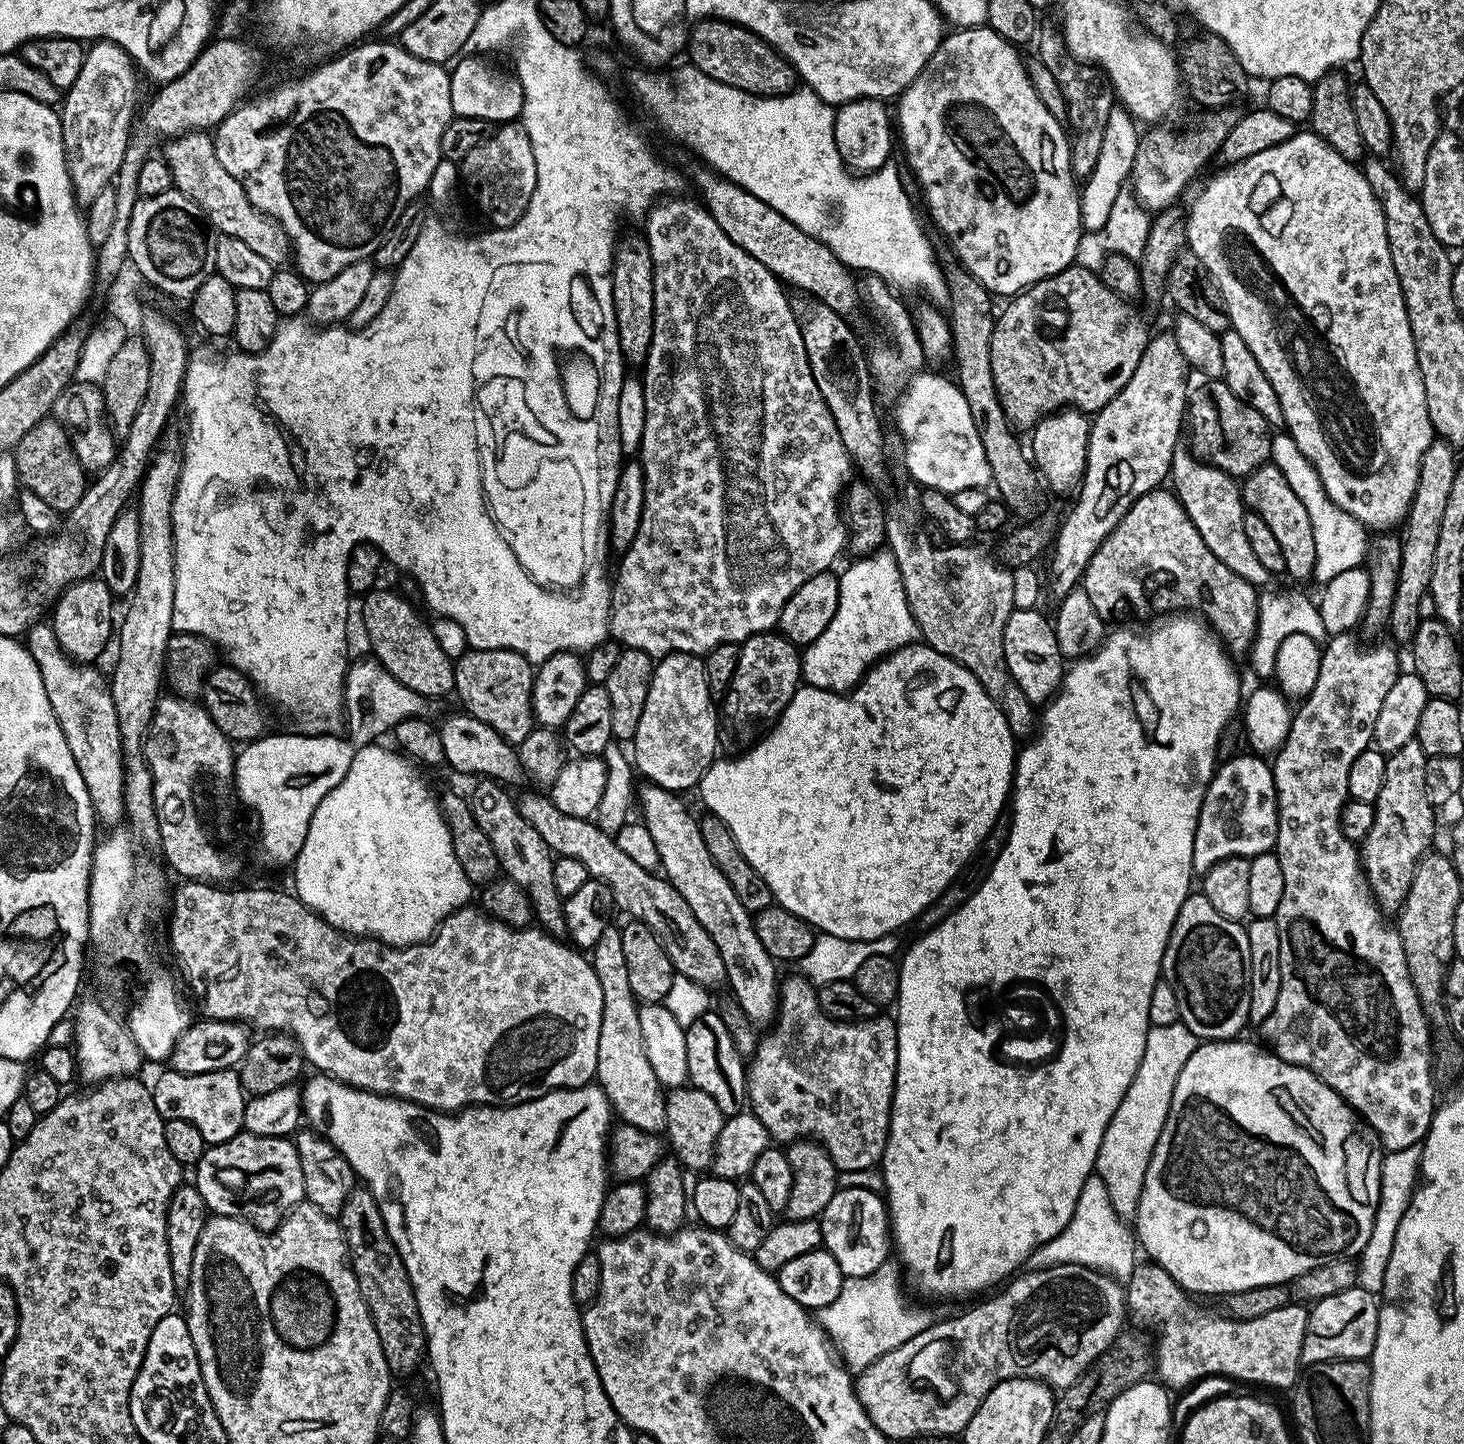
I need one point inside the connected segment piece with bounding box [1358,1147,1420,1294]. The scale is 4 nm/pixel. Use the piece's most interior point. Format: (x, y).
(1399, 1170)

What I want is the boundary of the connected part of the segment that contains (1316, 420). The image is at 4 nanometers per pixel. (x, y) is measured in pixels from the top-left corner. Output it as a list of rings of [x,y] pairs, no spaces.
[[[1297,131],[1286,142],[1270,146],[1270,150],[1262,150],[1262,154],[1229,163],[1217,176],[1205,182],[1204,189],[1192,200],[1192,213],[1186,216],[1186,244],[1201,260],[1203,271],[1212,275],[1224,299],[1222,308],[1228,314],[1231,331],[1237,332],[1242,342],[1250,346],[1250,354],[1258,358],[1262,374],[1270,378],[1270,386],[1274,386],[1274,394],[1278,394],[1278,402],[1282,406],[1287,435],[1292,437],[1298,450],[1302,450],[1304,457],[1314,466],[1328,497],[1339,508],[1346,510],[1346,514],[1363,524],[1365,529],[1395,529],[1392,527],[1396,523],[1397,527],[1408,515],[1408,507],[1418,486],[1422,454],[1432,445],[1434,433],[1406,302],[1400,289],[1400,279],[1394,270],[1394,258],[1390,258],[1384,212],[1380,209],[1374,190],[1370,190],[1370,182],[1366,182],[1363,171],[1315,132]]]

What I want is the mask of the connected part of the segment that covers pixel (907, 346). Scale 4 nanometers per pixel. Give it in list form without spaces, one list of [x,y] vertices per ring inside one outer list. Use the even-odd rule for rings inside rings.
[[[865,275],[862,280],[862,292],[870,303],[876,307],[878,315],[884,319],[896,348],[876,348],[868,352],[868,368],[872,372],[872,379],[877,389],[885,388],[886,391],[896,394],[907,385],[913,376],[925,367],[926,357],[920,335],[916,332],[913,313],[908,313],[908,308],[899,300],[897,293],[886,283],[881,276]]]

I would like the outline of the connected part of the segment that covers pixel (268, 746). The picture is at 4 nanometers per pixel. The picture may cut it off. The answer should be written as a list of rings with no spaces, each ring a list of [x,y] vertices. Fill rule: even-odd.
[[[265,734],[239,749],[236,758],[235,795],[239,803],[256,811],[260,819],[260,844],[272,864],[291,865],[306,842],[306,830],[318,802],[346,778],[356,748],[343,735],[299,734],[271,736]]]

